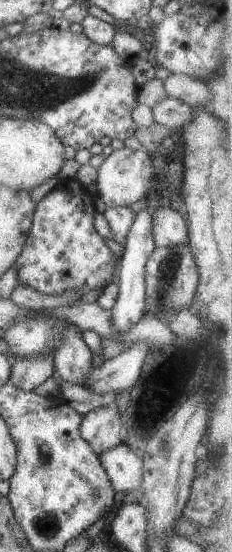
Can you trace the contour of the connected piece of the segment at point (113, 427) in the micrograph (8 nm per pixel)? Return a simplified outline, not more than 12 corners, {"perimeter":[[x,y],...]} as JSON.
{"perimeter":[[114,404],[83,415],[77,433],[99,456],[122,443]]}

